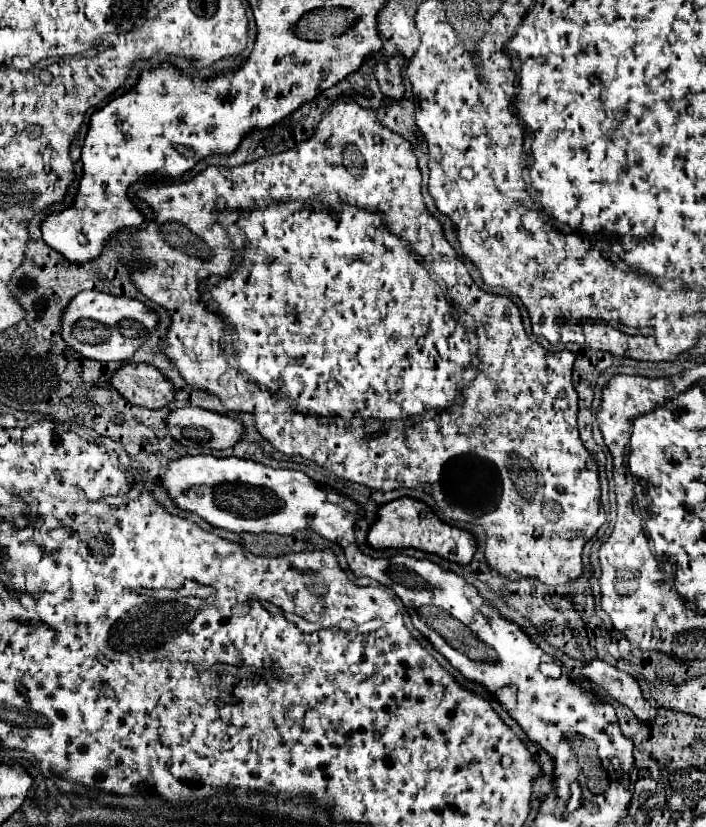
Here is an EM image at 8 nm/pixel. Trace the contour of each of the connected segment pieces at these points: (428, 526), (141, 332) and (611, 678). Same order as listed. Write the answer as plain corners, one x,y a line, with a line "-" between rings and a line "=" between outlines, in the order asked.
397,498
377,510
377,518
367,532
367,544
375,550
385,548
415,548
437,554
455,564
469,564
475,554
475,538
459,528
441,522
425,502
413,498
=
85,290
71,298
61,314
61,336
69,348
83,358
99,362
123,362
135,354
145,336
155,328
157,314
139,300
125,296
111,296
99,290
=
591,660
587,664
583,664
581,676
597,686
601,686
613,700
617,700
619,704
631,708
631,712
647,722
653,720
657,710
643,698
641,688
637,684
637,680
617,668
613,668
611,664
603,662
603,660

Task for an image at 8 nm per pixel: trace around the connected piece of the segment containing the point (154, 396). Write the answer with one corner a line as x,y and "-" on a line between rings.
123,364
111,374
111,386
133,406
151,410
173,400
173,384
151,364

